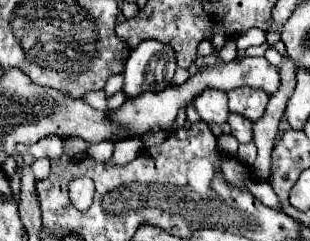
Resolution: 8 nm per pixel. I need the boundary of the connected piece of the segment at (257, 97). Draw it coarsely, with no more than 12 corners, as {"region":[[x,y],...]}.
{"region":[[260,89],[228,91],[230,111],[250,121],[266,113]]}

